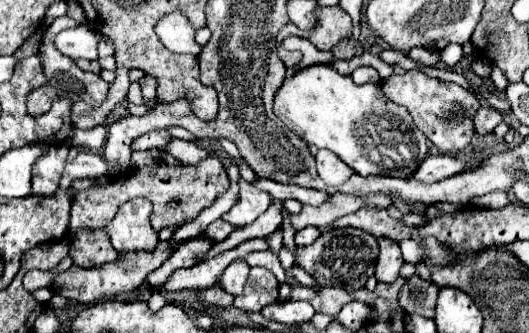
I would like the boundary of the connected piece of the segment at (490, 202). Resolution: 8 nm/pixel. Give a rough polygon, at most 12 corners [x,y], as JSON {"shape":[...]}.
{"shape":[[496,190],[470,200],[480,208],[504,208],[508,192]]}

